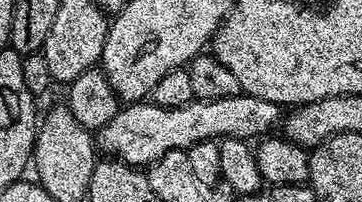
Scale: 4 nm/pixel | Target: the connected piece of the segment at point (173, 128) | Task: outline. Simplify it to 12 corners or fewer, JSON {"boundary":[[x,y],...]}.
{"boundary":[[245,94],[171,108],[130,102],[96,133],[142,170],[172,150],[250,142],[279,105]]}

